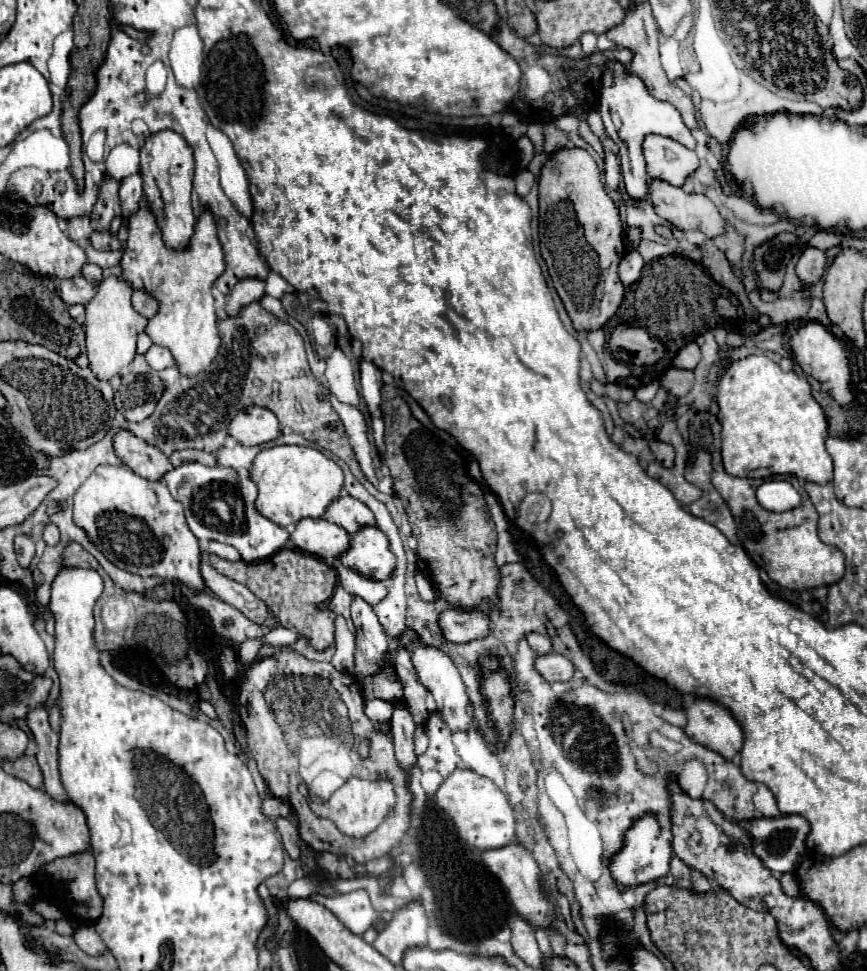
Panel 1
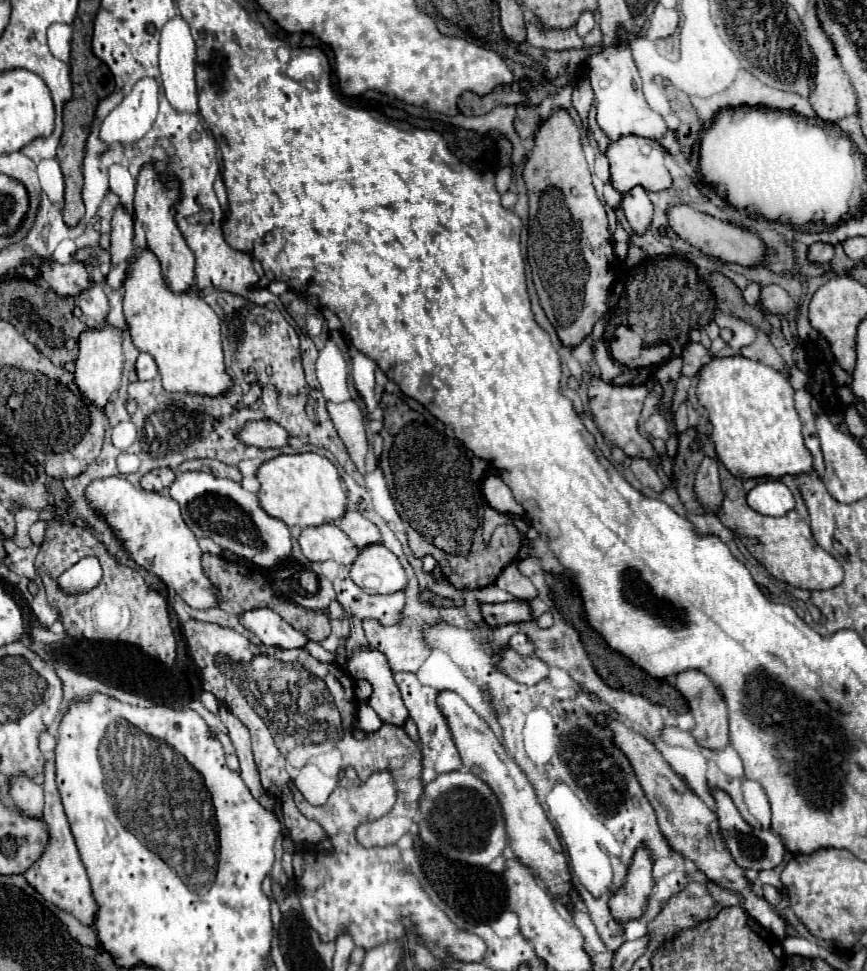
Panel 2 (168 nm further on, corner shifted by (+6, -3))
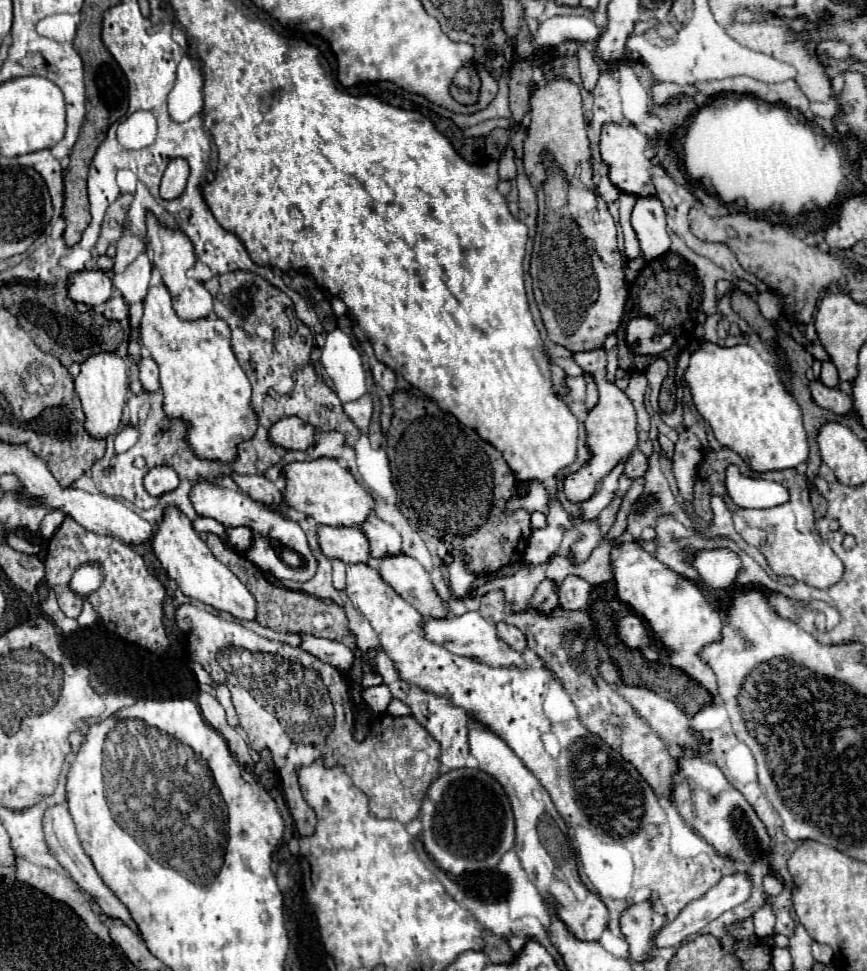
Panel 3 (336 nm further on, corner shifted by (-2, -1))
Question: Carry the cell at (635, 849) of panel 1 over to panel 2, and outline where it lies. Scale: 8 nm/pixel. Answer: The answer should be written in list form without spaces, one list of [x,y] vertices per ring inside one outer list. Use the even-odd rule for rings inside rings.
[[[640,847],[634,855],[634,861],[628,869],[624,889],[616,891],[610,899],[610,913],[618,923],[628,923],[640,919],[648,905],[648,895],[654,887],[652,877],[652,859],[650,853]]]

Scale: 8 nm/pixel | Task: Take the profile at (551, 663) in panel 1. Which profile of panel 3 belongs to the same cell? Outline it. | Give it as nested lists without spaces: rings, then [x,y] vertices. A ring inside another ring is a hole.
[[[466,613],[464,621],[458,617],[444,617],[444,619],[428,619],[424,621],[424,633],[430,641],[444,645],[448,651],[462,655],[462,657],[470,657],[478,663],[484,663],[488,667],[512,667],[512,669],[528,669],[528,661],[524,659],[522,653],[518,653],[516,649],[510,649],[510,645],[506,645],[498,633],[496,633],[496,625],[488,623],[480,613]]]

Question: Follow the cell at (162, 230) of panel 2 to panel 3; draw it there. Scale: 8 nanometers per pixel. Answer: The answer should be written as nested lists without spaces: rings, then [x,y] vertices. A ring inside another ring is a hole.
[[[150,211],[146,213],[146,227],[148,227],[150,247],[154,251],[154,265],[162,273],[162,281],[164,281],[164,285],[168,287],[168,291],[172,295],[172,303],[174,303],[176,313],[182,319],[208,317],[212,313],[212,295],[206,291],[204,283],[200,283],[198,279],[190,279],[186,275],[188,269],[192,269],[194,263],[198,261],[194,245],[190,243],[190,239],[180,229],[172,229],[172,227],[166,227],[164,223],[160,223]]]

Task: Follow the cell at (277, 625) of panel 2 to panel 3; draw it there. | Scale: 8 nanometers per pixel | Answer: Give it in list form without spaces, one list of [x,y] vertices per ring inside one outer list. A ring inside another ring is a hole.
[[[300,635],[300,647],[308,653],[312,653],[314,657],[318,657],[324,663],[334,665],[336,669],[342,669],[344,673],[352,667],[354,661],[354,653],[352,649],[348,649],[344,643],[340,641],[330,641],[330,639],[322,639],[322,637],[314,637],[314,635]]]

